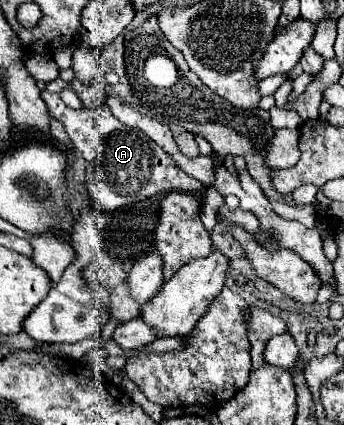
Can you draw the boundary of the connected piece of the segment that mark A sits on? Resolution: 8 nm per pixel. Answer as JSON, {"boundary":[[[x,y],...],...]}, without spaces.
{"boundary":[[[48,90],[42,92],[42,98],[48,104],[50,114],[64,124],[74,148],[88,162],[86,184],[92,198],[100,202],[104,210],[114,212],[128,204],[152,198],[160,192],[198,192],[202,188],[202,184],[196,178],[188,176],[182,168],[178,168],[174,160],[160,146],[156,146],[144,132],[130,128],[122,124],[118,118],[114,118],[108,106],[102,104],[100,108],[72,110],[62,102],[60,94]]]}

